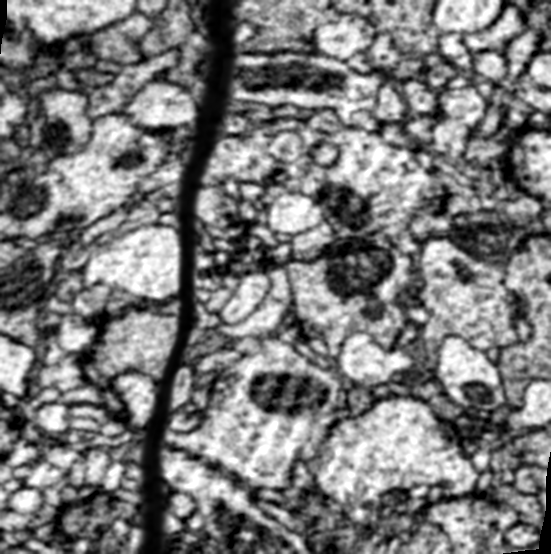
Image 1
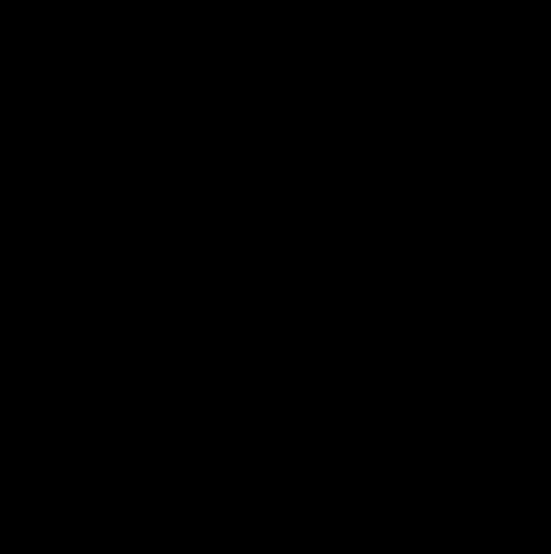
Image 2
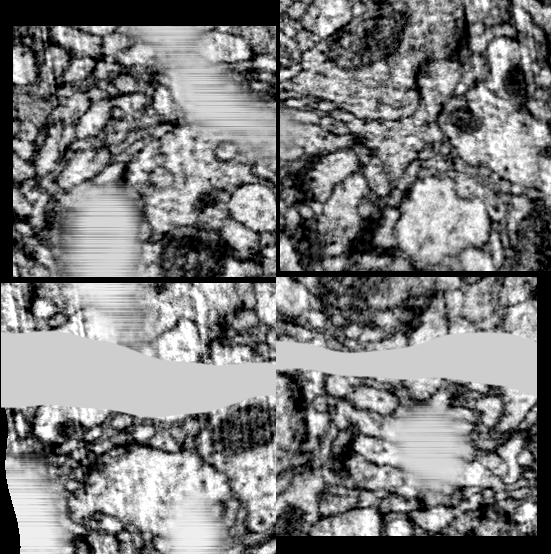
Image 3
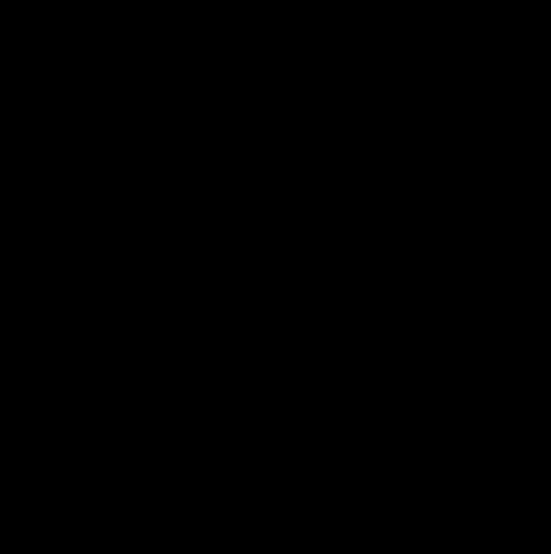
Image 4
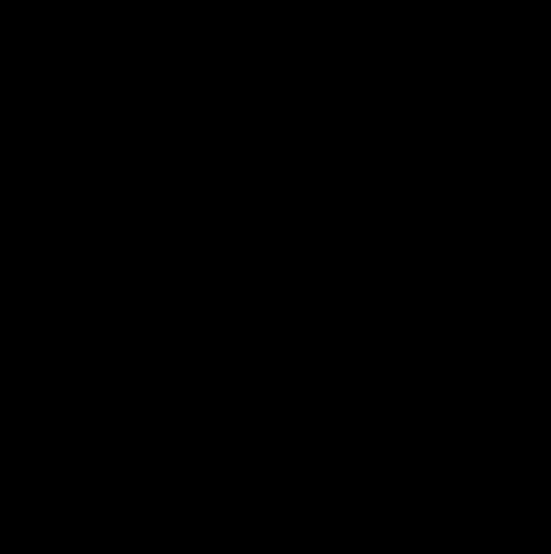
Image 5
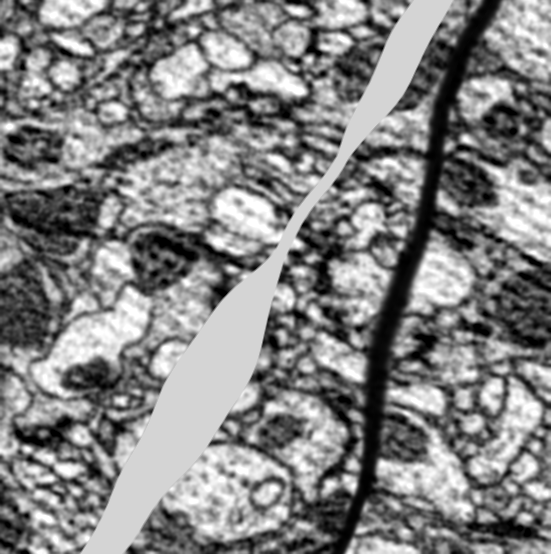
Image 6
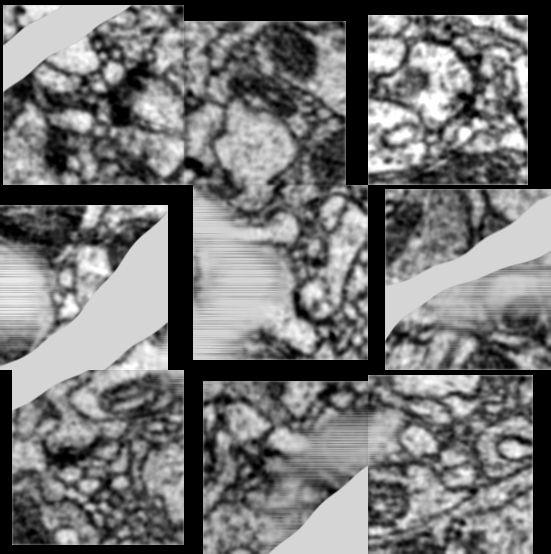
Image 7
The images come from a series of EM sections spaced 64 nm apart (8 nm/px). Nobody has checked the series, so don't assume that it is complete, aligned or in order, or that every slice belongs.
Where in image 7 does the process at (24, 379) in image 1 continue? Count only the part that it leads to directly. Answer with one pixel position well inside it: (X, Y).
(319, 299)

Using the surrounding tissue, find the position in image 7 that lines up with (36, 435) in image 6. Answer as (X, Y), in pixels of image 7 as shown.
(65, 452)

